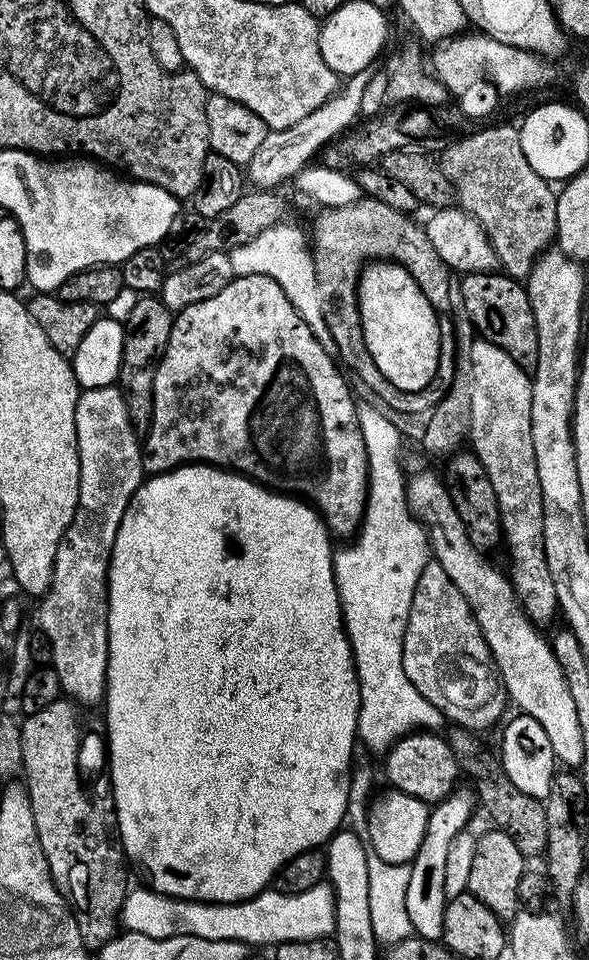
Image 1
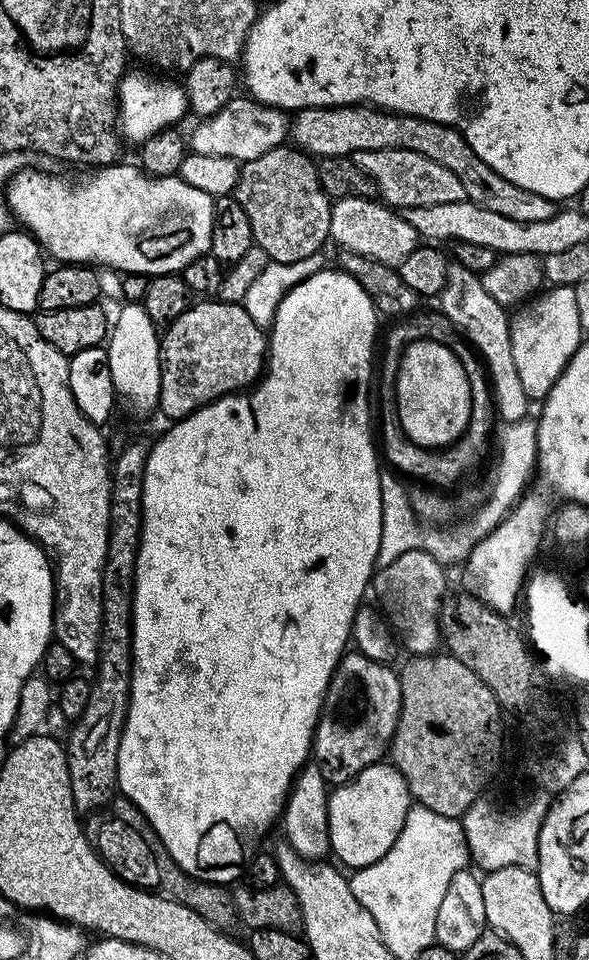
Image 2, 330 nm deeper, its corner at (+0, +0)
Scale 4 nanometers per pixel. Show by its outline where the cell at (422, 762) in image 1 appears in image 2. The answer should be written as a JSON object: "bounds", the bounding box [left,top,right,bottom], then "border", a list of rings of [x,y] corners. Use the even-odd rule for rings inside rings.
{"bounds":[312,650,402,785],"border":[[[355,650],[340,659],[312,739],[314,762],[329,785],[351,780],[366,766],[381,763],[389,755],[402,706],[400,678],[390,669],[388,664],[379,664]]]}

